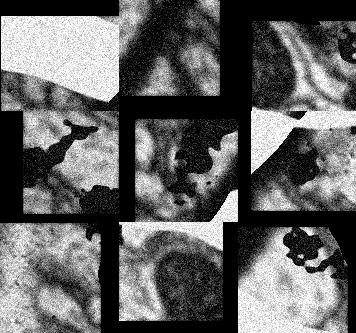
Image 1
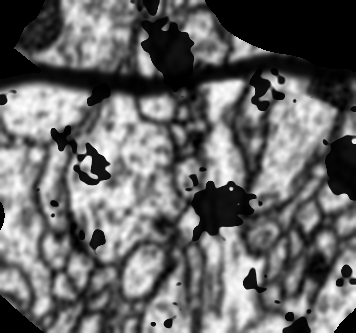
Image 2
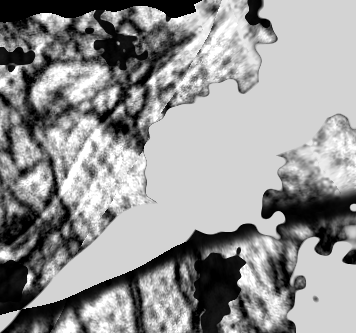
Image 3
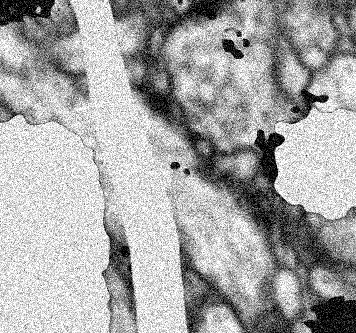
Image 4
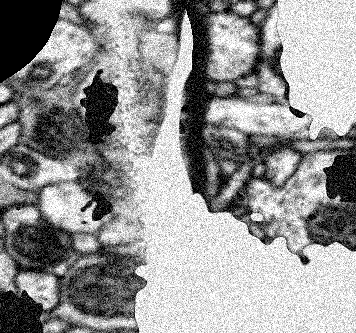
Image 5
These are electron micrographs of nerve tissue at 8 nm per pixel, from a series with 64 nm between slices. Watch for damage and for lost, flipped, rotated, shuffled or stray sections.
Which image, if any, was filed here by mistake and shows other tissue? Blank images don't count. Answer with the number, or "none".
5

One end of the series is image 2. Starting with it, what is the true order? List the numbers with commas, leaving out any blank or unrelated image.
2, 4, 1, 3

